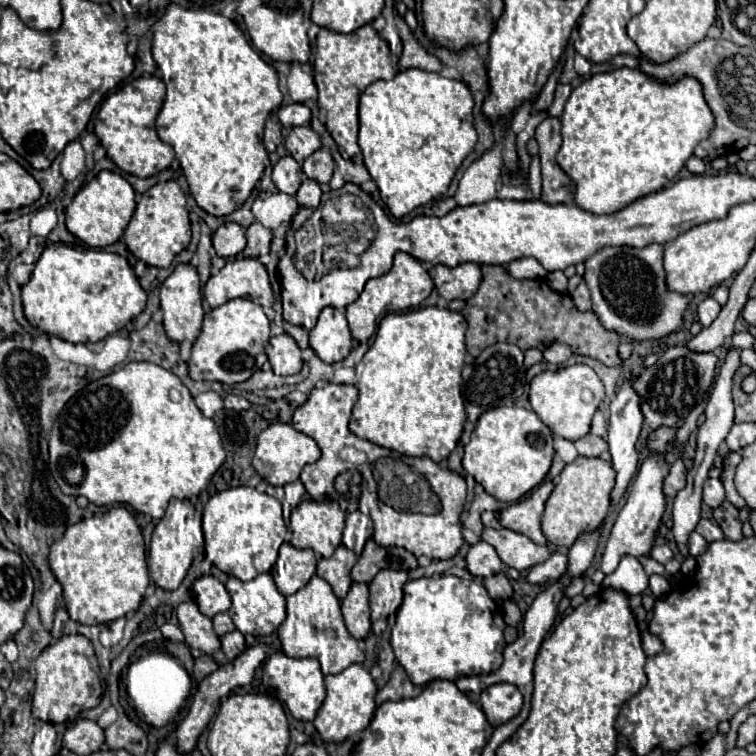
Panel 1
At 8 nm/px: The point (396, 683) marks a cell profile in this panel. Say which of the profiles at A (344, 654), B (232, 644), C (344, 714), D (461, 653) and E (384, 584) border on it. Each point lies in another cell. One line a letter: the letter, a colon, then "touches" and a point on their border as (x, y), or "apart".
A: apart
B: apart
C: touches (375, 696)
D: touches (411, 682)
E: apart

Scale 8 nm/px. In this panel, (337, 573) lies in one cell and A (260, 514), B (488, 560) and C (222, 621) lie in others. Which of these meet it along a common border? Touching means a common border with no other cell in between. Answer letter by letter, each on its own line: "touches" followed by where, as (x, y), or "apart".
A: apart
B: apart
C: apart

